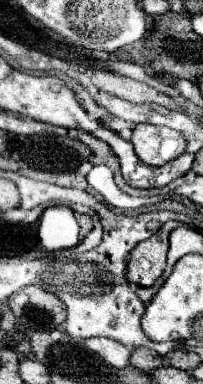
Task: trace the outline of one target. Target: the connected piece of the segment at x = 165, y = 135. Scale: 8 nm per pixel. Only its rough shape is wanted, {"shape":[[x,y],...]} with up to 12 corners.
{"shape":[[149,123],[133,129],[143,163],[161,167],[185,153],[179,131]]}

